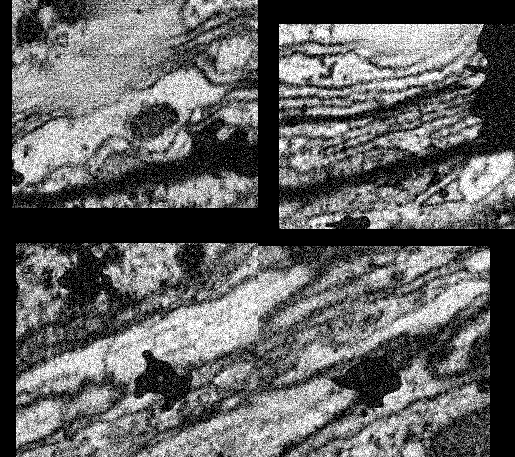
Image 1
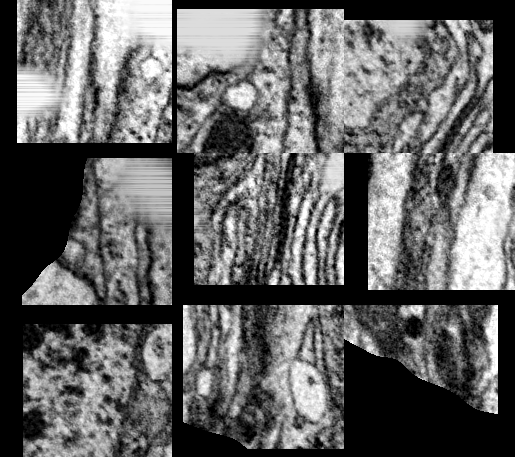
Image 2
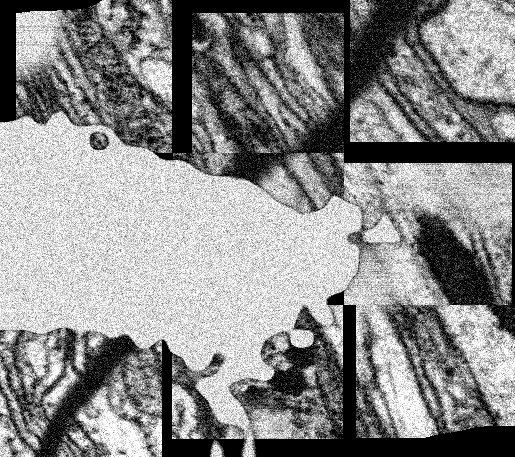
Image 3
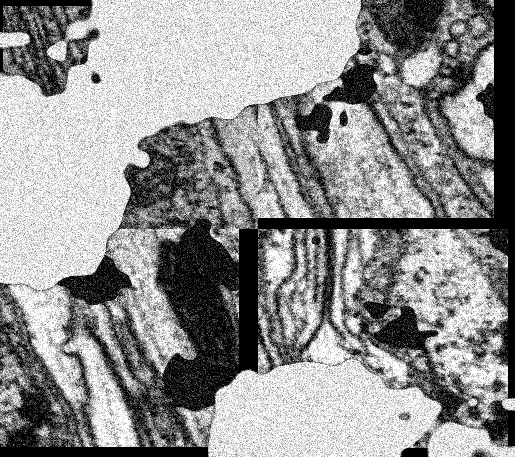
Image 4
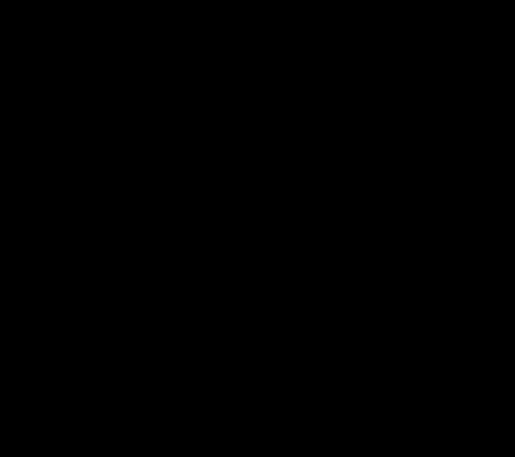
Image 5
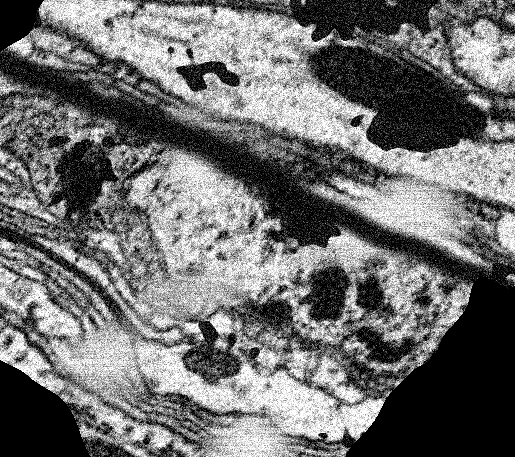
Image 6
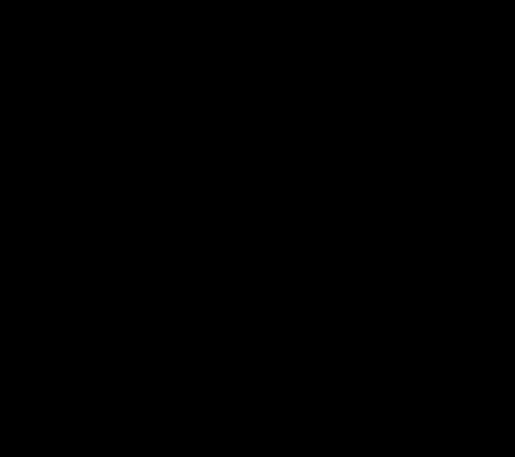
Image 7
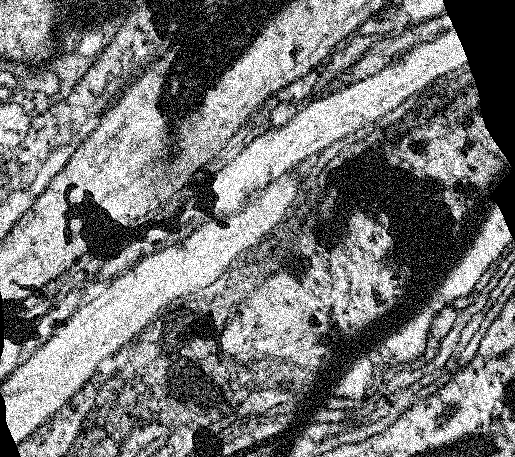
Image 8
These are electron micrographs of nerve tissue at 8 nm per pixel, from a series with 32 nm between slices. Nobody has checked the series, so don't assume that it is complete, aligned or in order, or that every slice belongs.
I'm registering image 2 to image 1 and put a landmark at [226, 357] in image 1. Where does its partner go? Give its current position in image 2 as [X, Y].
[450, 221]

